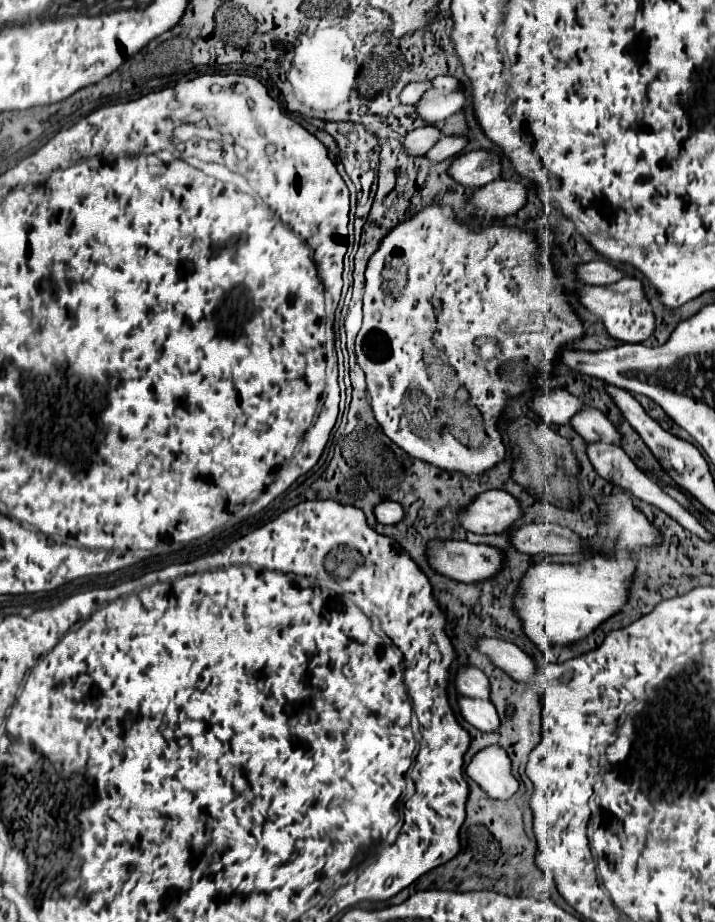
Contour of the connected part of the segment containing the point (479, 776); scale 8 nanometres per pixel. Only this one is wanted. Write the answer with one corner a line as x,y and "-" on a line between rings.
500,746
478,752
468,764
466,774
496,800
510,800
520,790
520,782
512,776
512,762

